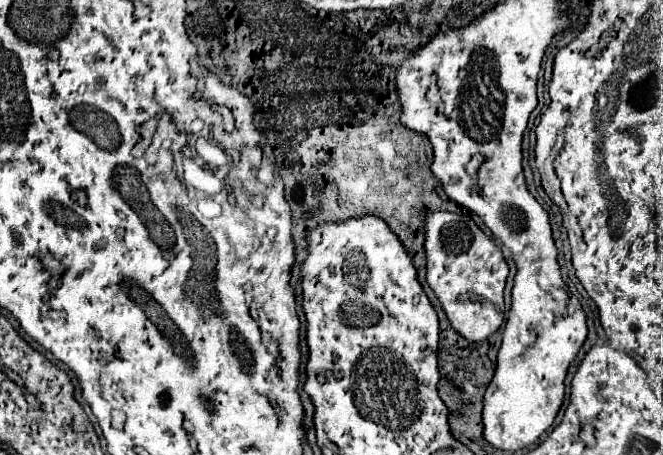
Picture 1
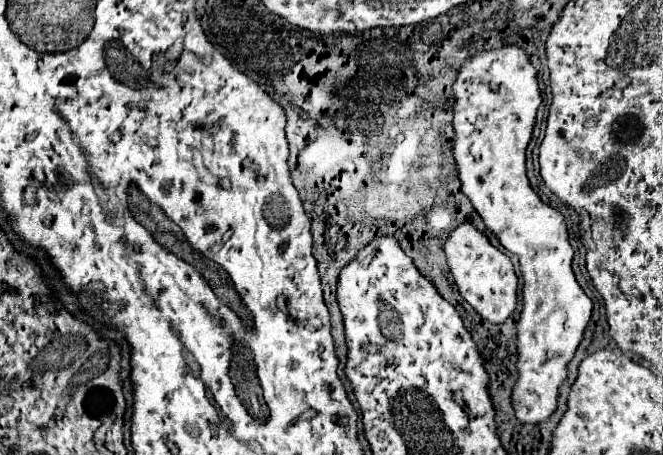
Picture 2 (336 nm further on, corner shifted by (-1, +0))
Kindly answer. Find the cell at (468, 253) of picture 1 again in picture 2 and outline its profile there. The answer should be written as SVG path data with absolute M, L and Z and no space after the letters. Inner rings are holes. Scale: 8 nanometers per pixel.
M472 224L458 226L444 244L448 264L454 276L454 282L462 294L462 298L488 322L502 324L510 318L518 304L518 278L514 274L512 262L506 254L494 248L488 238L478 232Z

